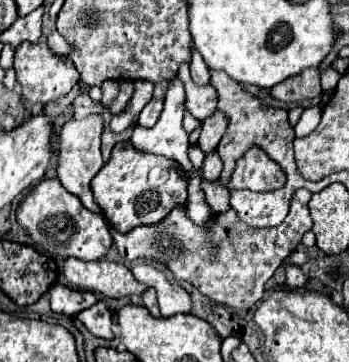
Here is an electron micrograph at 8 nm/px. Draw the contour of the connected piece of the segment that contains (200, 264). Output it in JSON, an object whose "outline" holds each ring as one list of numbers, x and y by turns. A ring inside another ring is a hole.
{"outline":[[296,190,290,200,290,212,286,220,280,226,268,230,258,230,240,222,236,212,232,212,230,208,226,212,214,214,210,206,210,222,192,224,186,202,178,204,178,208,174,208,160,224,144,224,136,230,132,228,132,232,126,234,116,232,112,224,108,224,108,228,124,260,134,262,138,258,152,258,168,266,176,280,190,282,206,298,230,308,248,310,264,298,264,284,268,282,268,278,300,244,302,234,312,228,312,218,308,210,310,198,312,192],[210,248,218,248,218,252,210,252]]}

